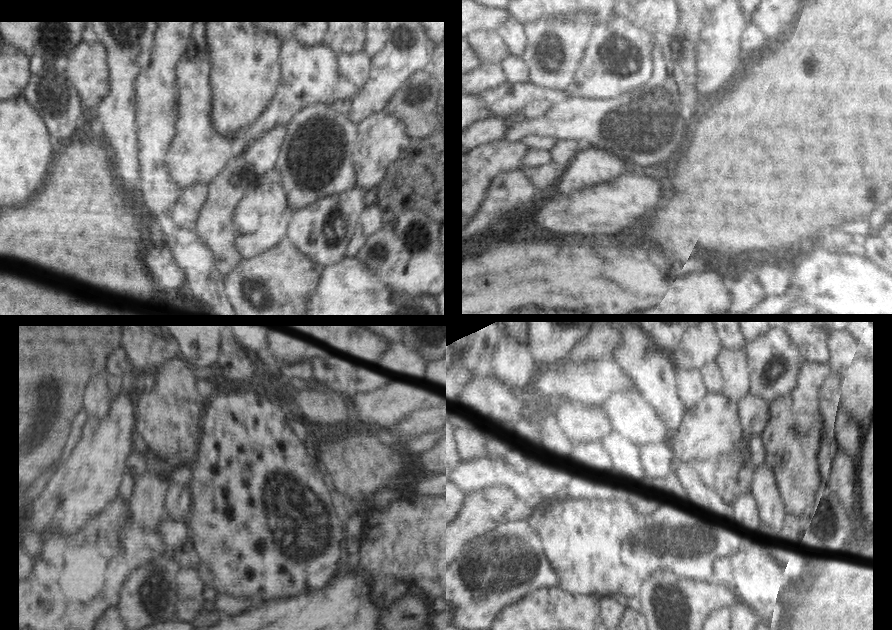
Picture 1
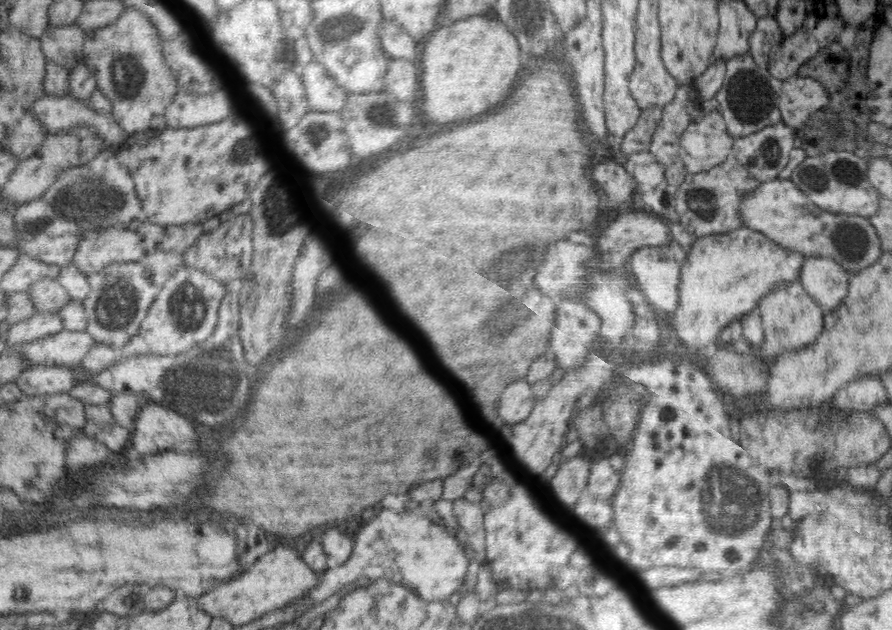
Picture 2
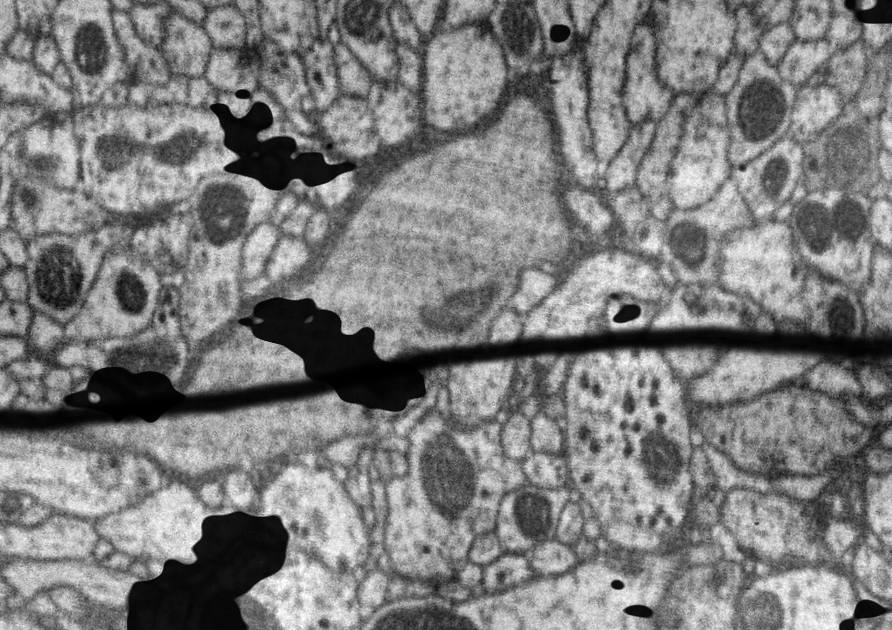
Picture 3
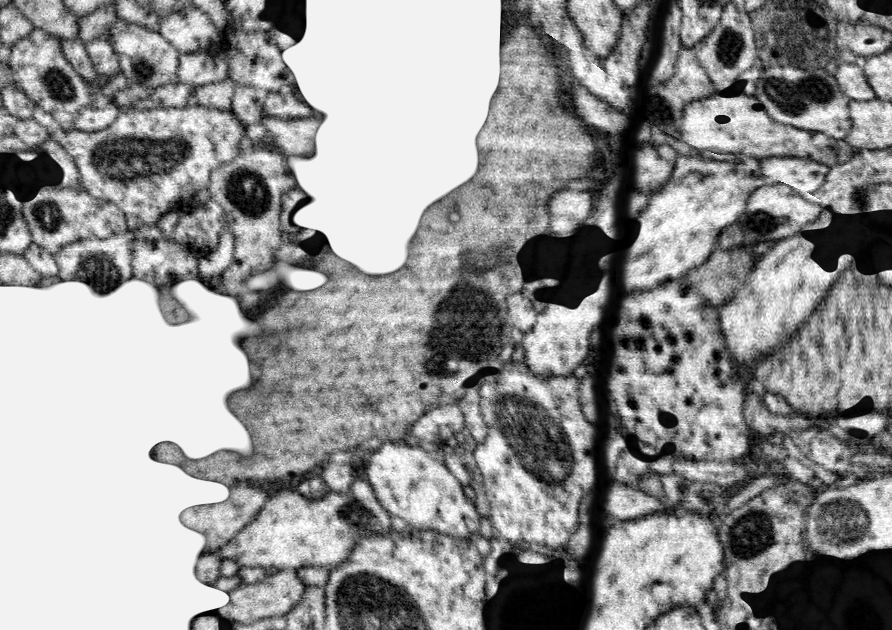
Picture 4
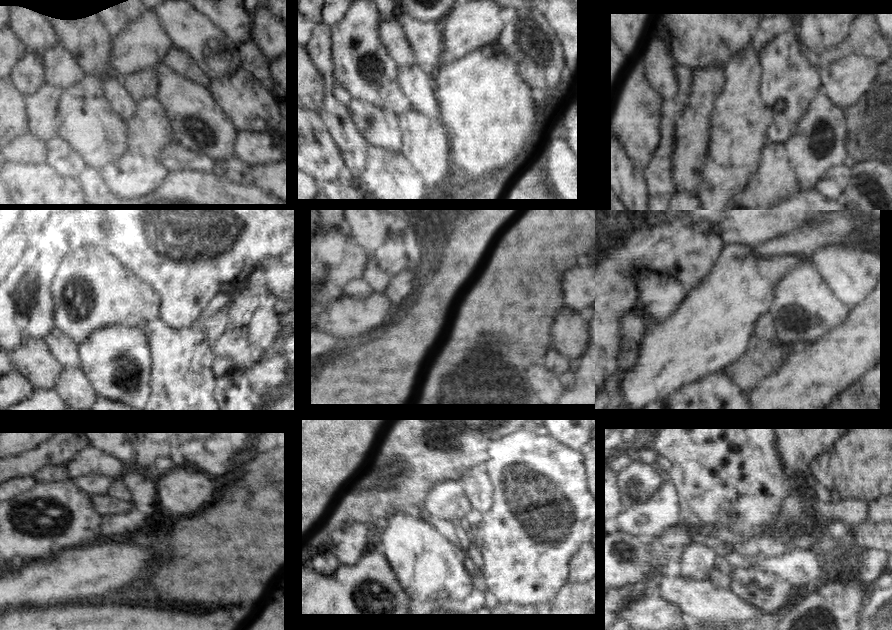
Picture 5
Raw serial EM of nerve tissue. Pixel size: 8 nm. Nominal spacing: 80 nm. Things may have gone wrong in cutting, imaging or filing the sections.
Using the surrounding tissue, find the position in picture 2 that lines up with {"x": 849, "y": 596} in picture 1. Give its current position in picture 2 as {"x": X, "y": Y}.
{"x": 384, "y": 221}

